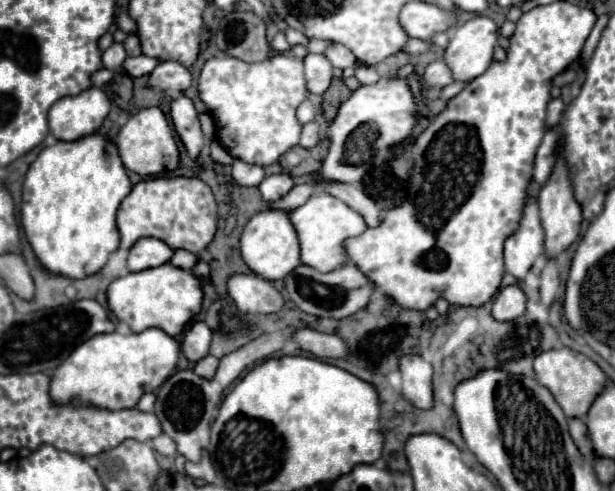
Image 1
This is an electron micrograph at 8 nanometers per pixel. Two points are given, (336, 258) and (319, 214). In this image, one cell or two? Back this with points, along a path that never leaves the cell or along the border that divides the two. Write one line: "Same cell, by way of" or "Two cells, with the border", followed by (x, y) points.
Same cell, by way of (327, 238)

